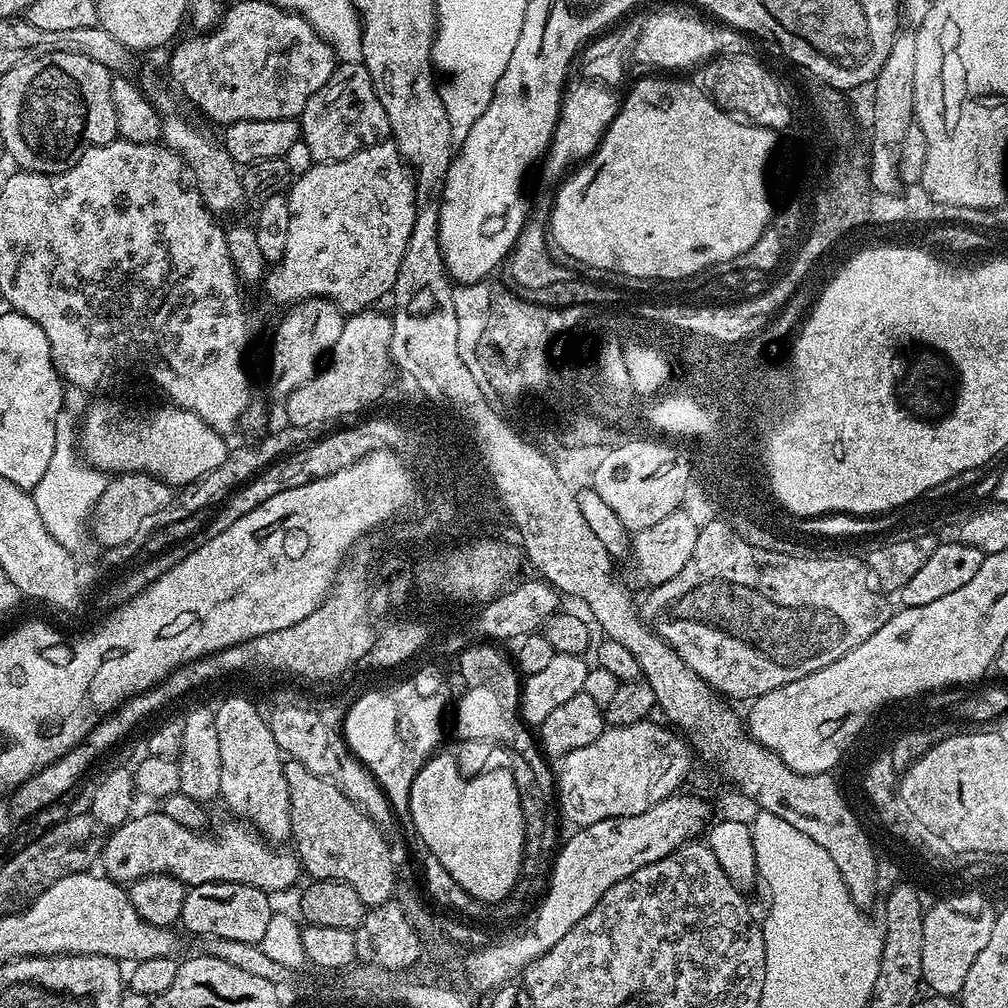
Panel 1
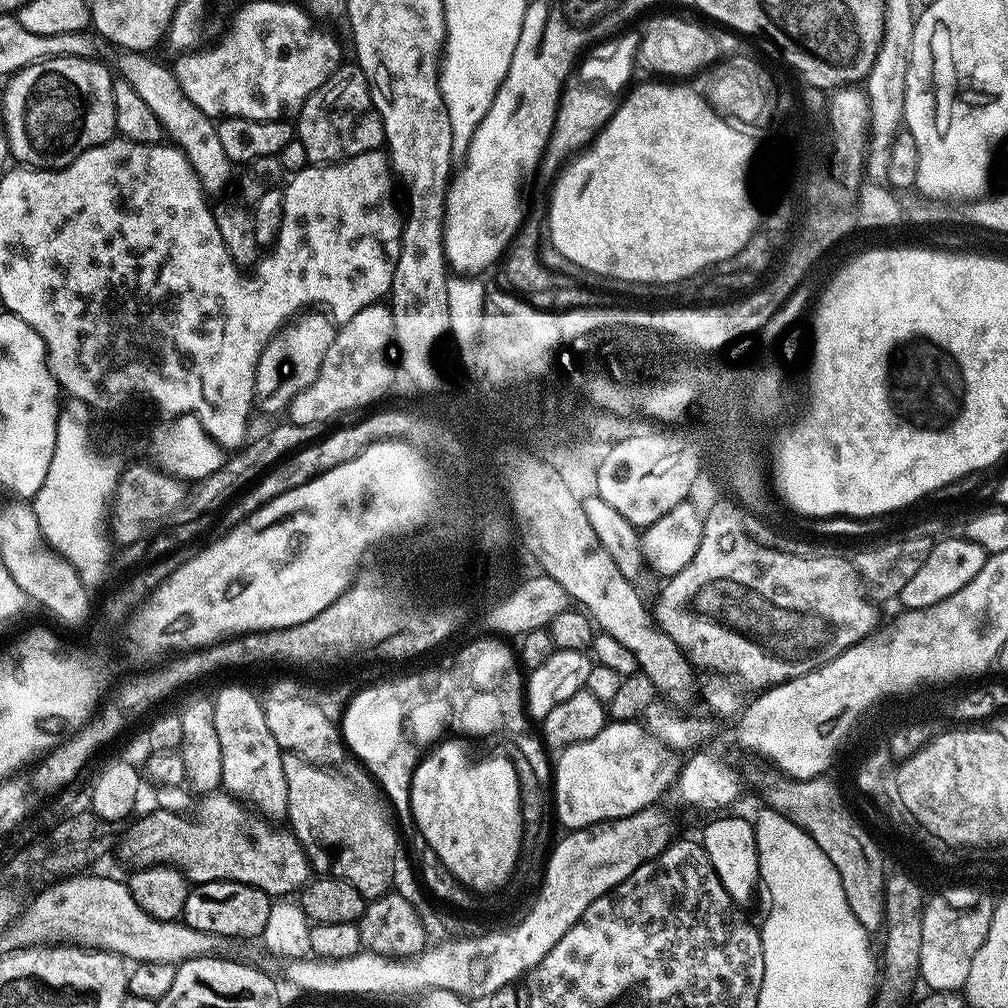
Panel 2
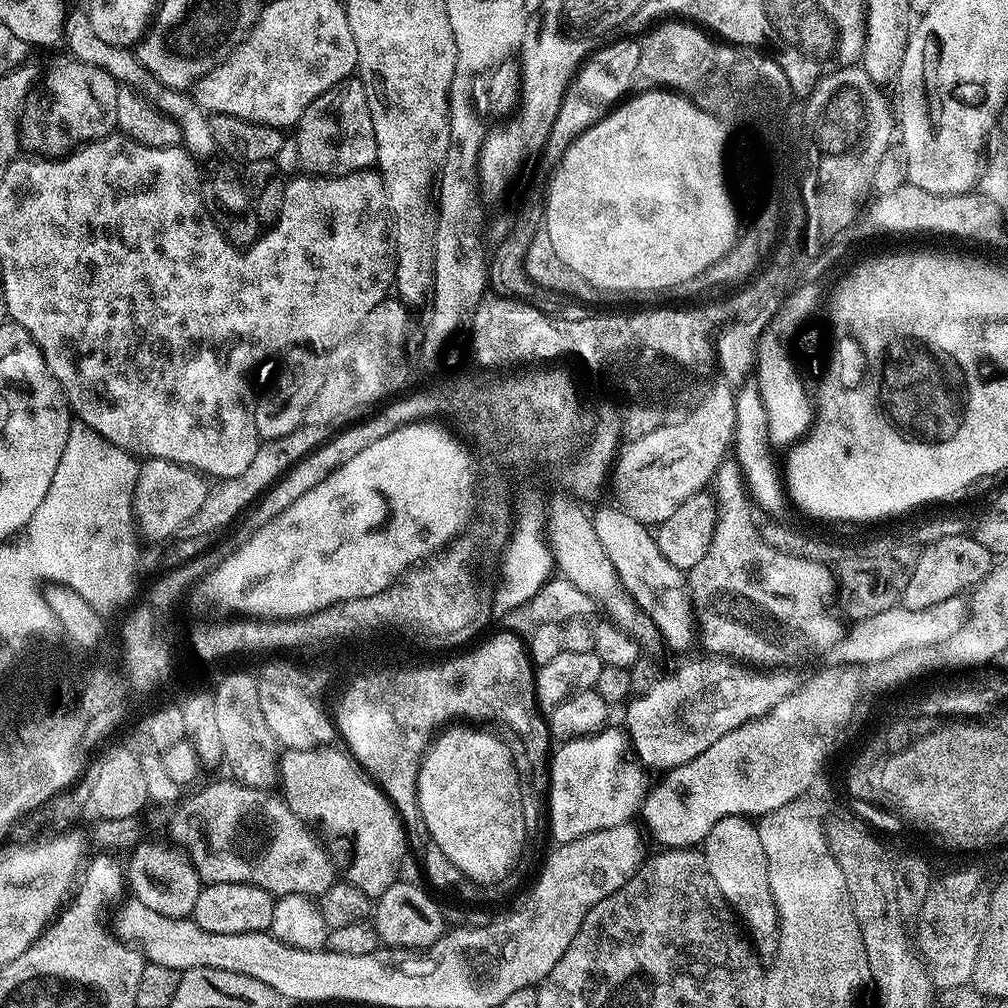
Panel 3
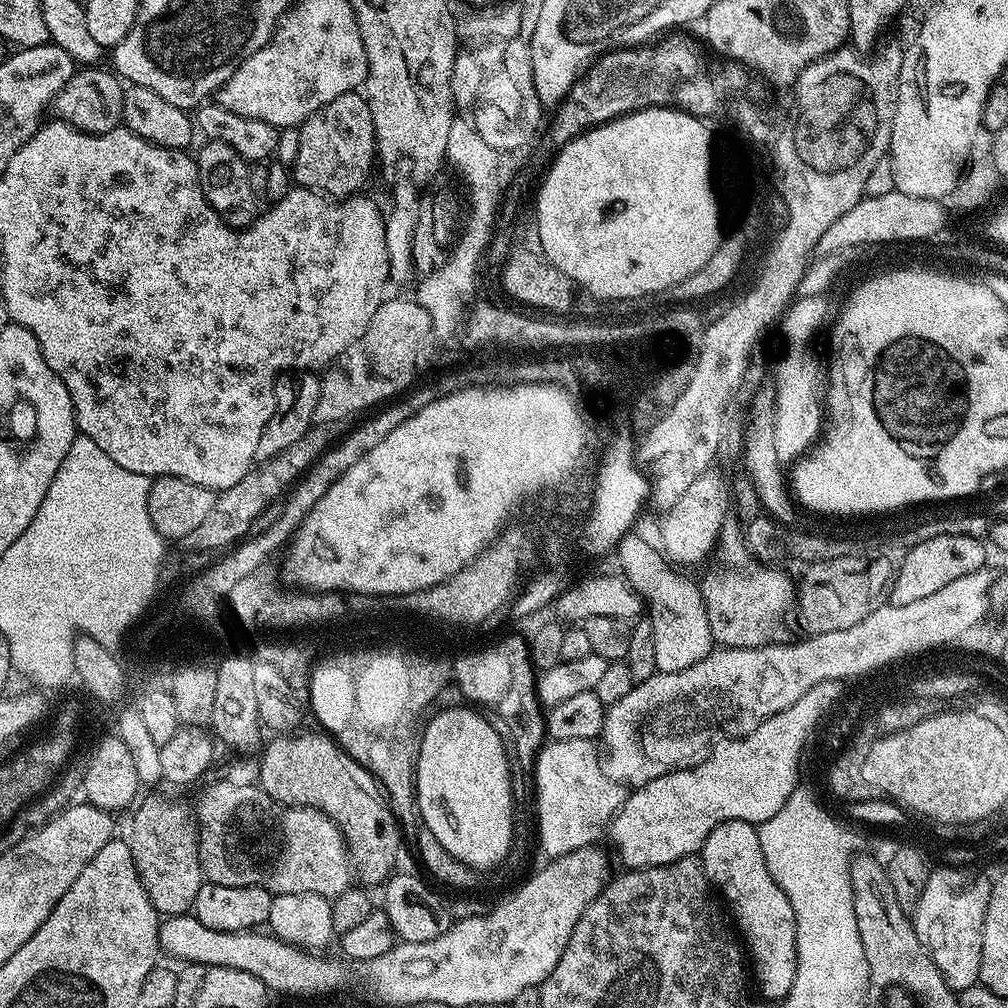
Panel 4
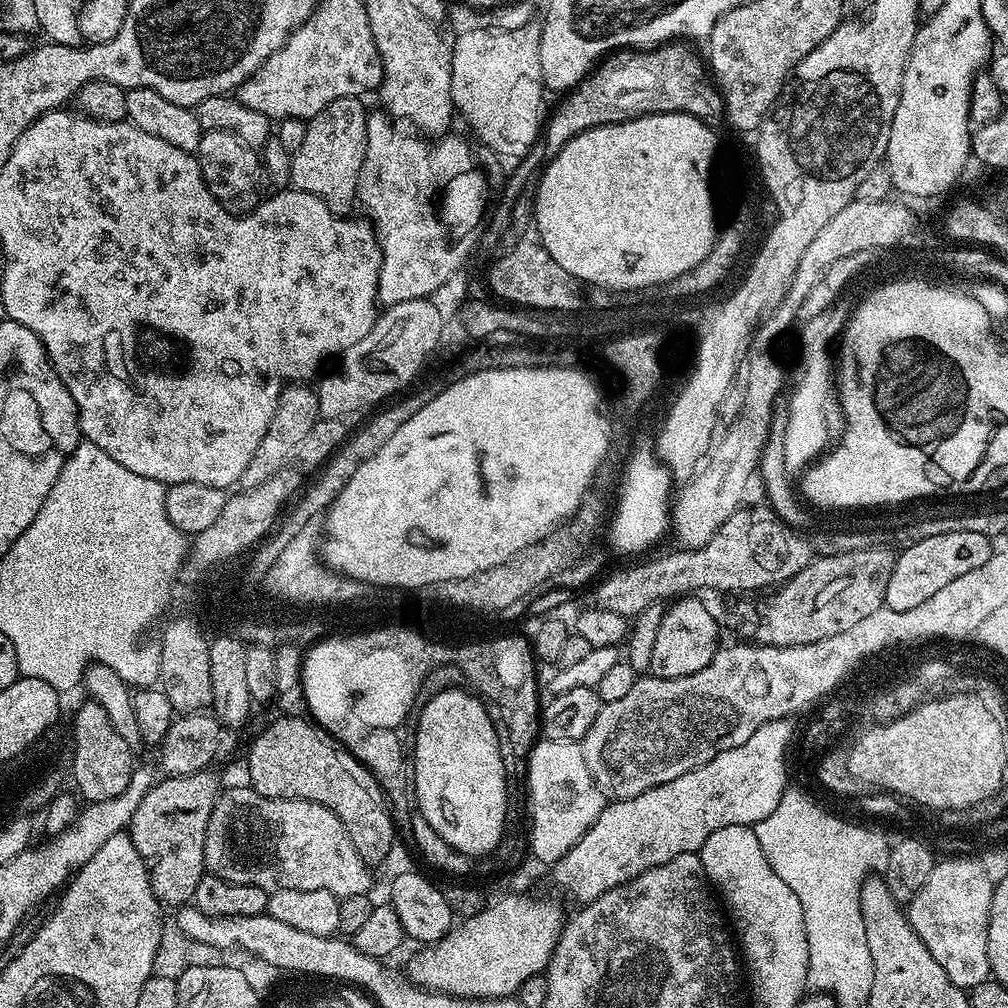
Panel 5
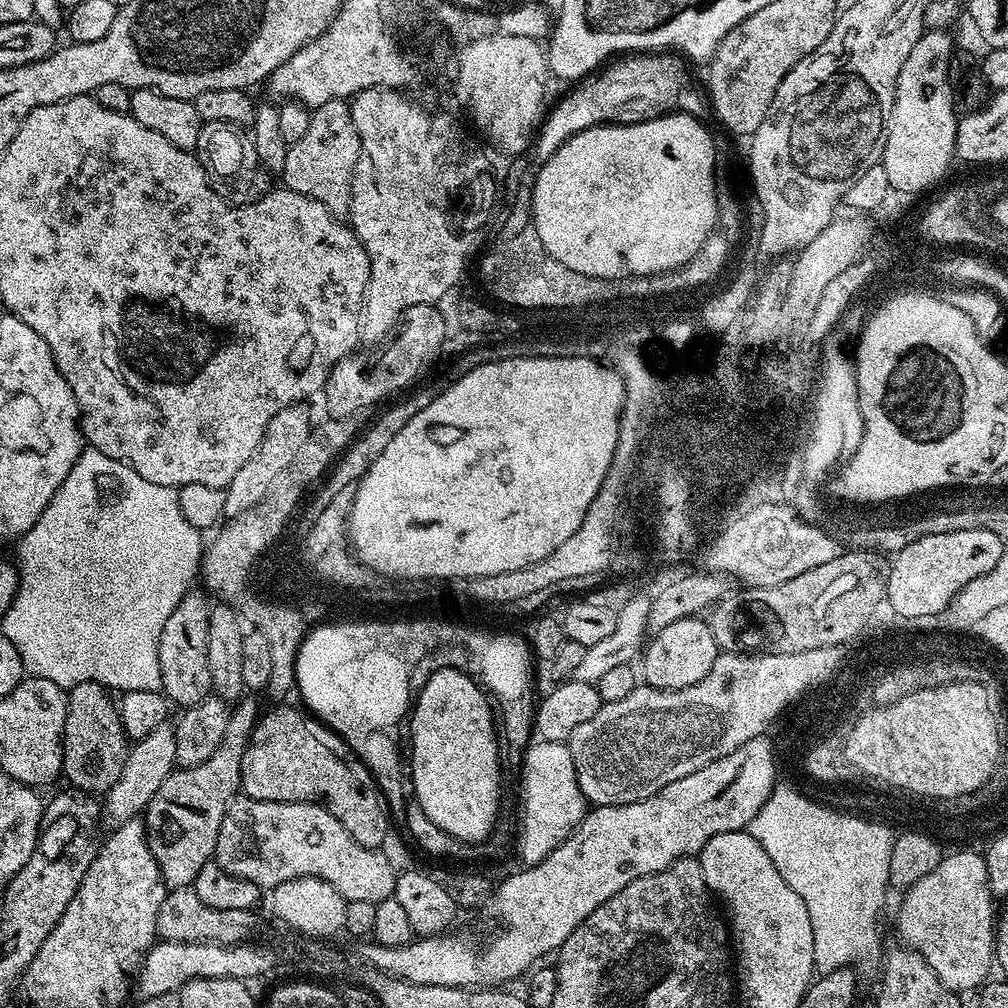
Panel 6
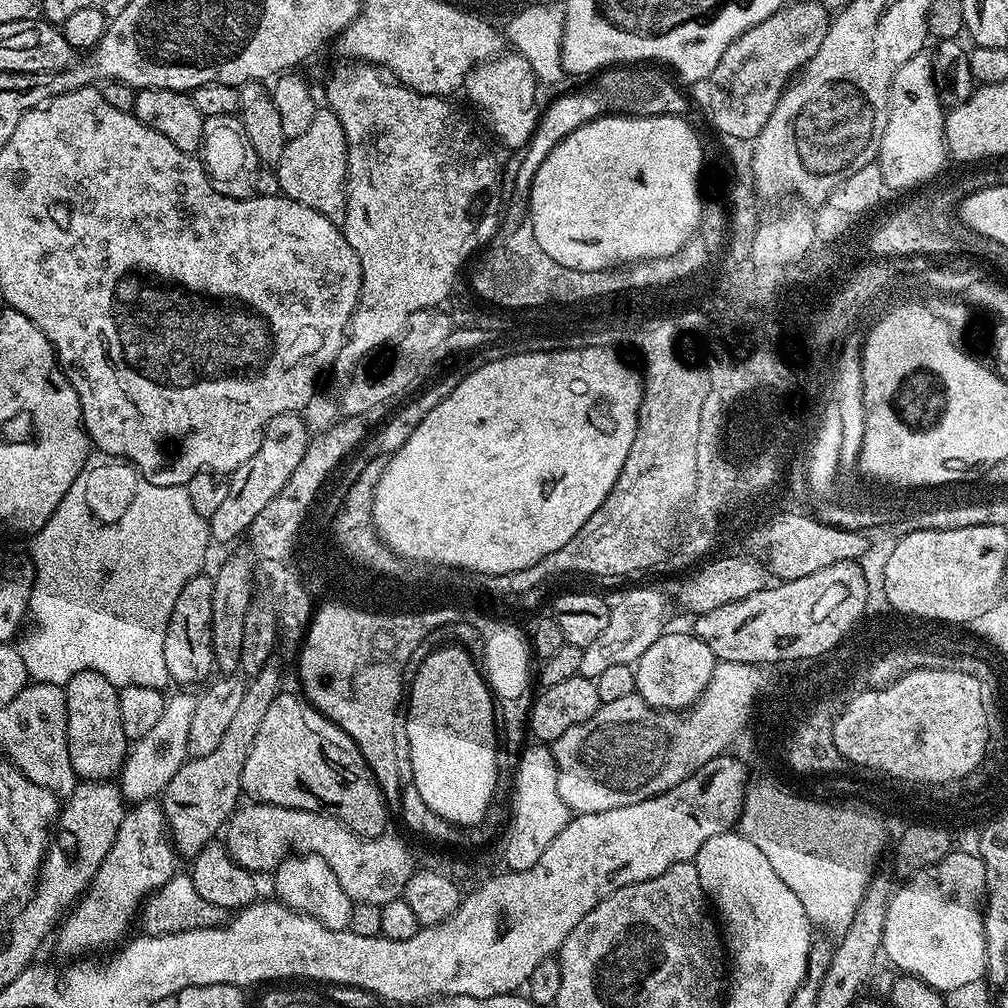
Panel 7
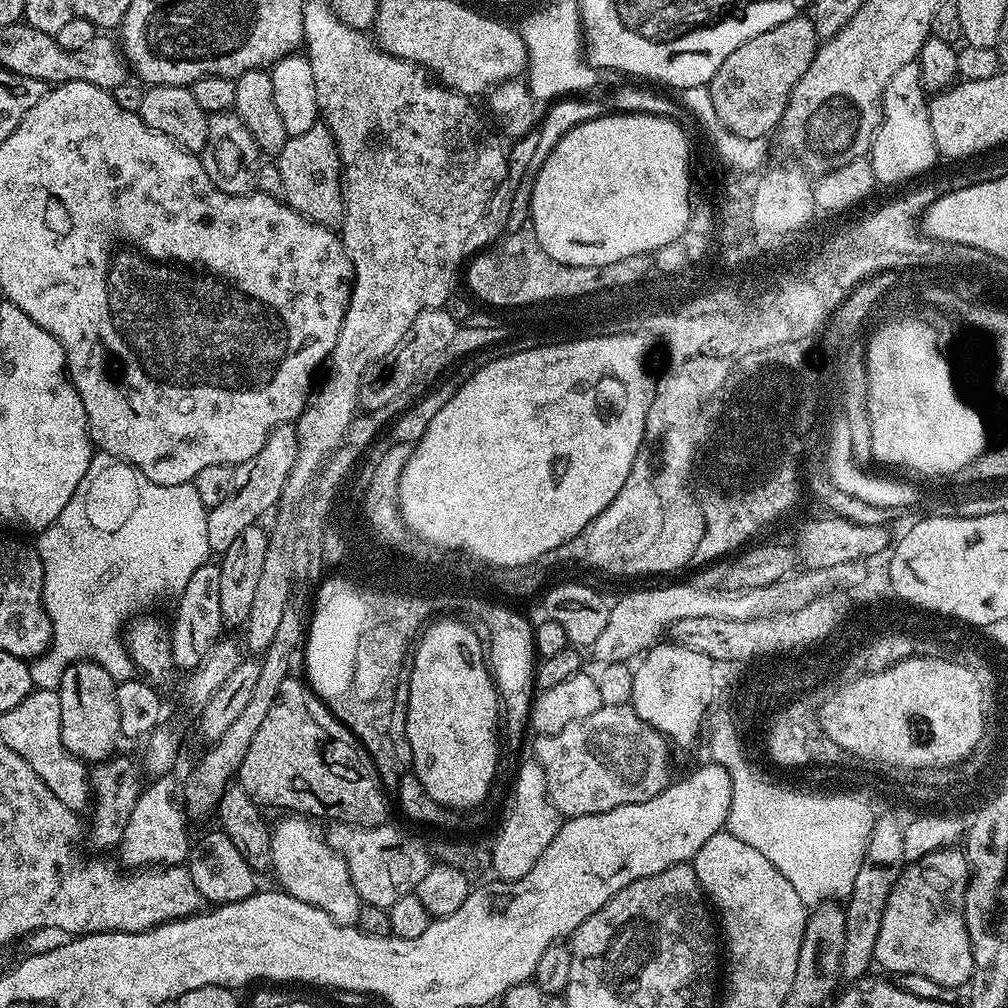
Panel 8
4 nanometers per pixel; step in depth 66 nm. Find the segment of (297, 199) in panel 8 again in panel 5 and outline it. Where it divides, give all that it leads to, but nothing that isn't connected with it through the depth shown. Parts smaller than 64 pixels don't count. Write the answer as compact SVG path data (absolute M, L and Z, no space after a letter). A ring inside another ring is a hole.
M347 96L330 102L330 106L326 106L307 121L306 139L302 141L302 146L298 146L298 150L292 153L291 187L298 192L314 194L314 198L321 200L336 216L348 216L351 213L352 204L354 208L358 200L356 187L366 154L366 122L369 118L369 113L364 112L364 102L359 96Z

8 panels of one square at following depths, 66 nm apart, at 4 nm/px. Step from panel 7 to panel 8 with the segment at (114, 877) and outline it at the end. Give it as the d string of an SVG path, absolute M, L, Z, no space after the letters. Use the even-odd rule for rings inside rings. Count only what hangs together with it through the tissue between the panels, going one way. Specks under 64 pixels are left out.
M171 775L157 776L152 785L141 791L134 811L130 813L130 823L126 834L122 834L118 856L125 860L132 870L143 870L153 866L180 866L187 861L190 839L188 840L189 817L184 805L178 799L178 784L172 781Z

